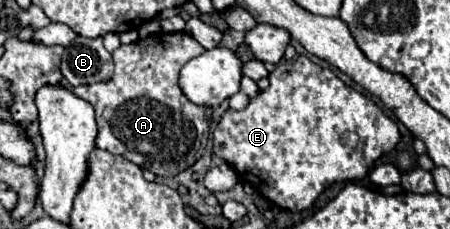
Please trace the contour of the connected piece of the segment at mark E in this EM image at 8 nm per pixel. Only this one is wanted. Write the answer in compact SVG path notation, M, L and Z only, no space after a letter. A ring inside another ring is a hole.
M305 55L291 61L281 61L269 73L269 87L241 111L227 109L213 131L213 153L229 163L245 181L249 181L263 197L289 211L309 209L315 199L337 181L363 179L369 167L385 153L389 153L401 135L395 125L369 97L345 85L331 69L323 69ZM355 131L359 135L357 147L341 143L341 135Z

